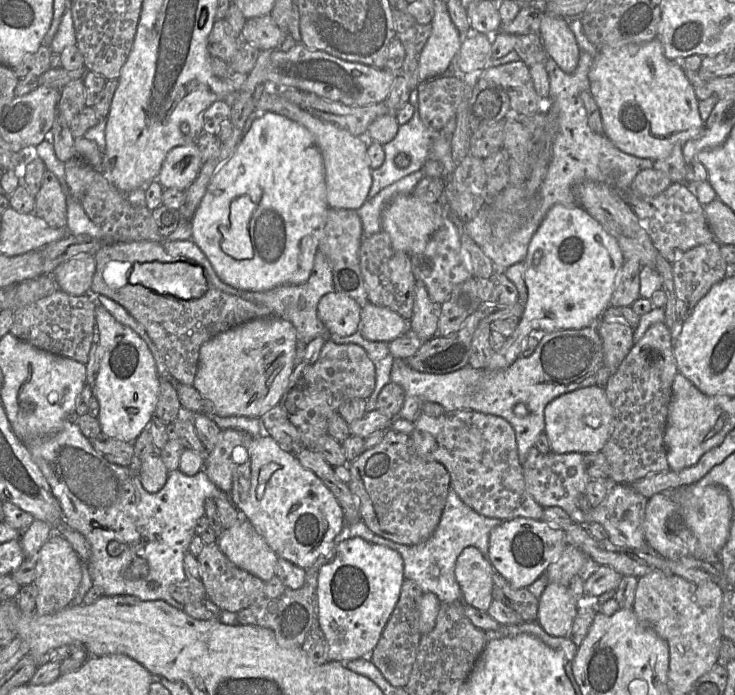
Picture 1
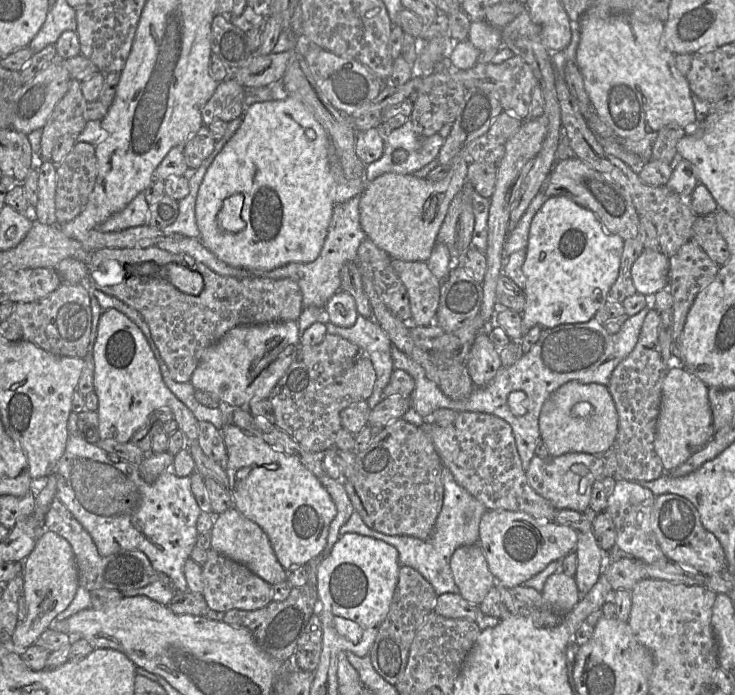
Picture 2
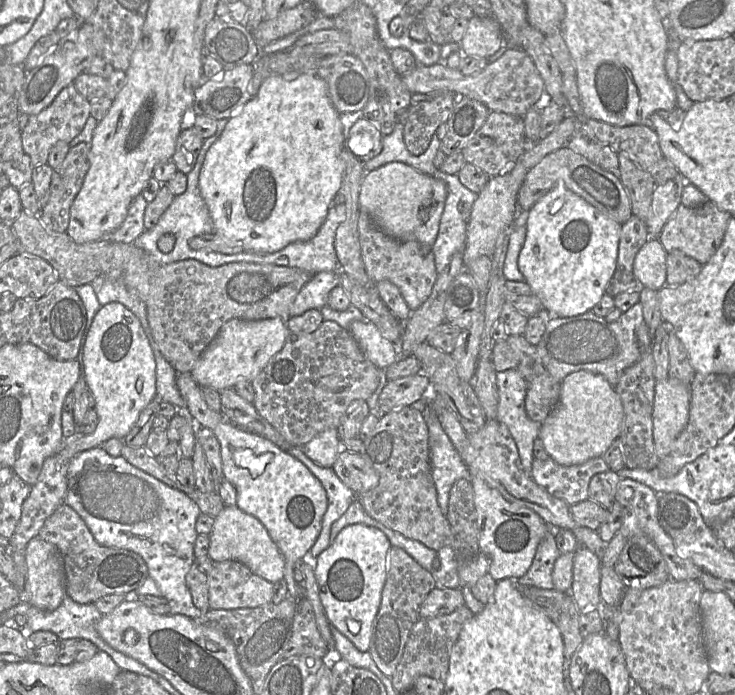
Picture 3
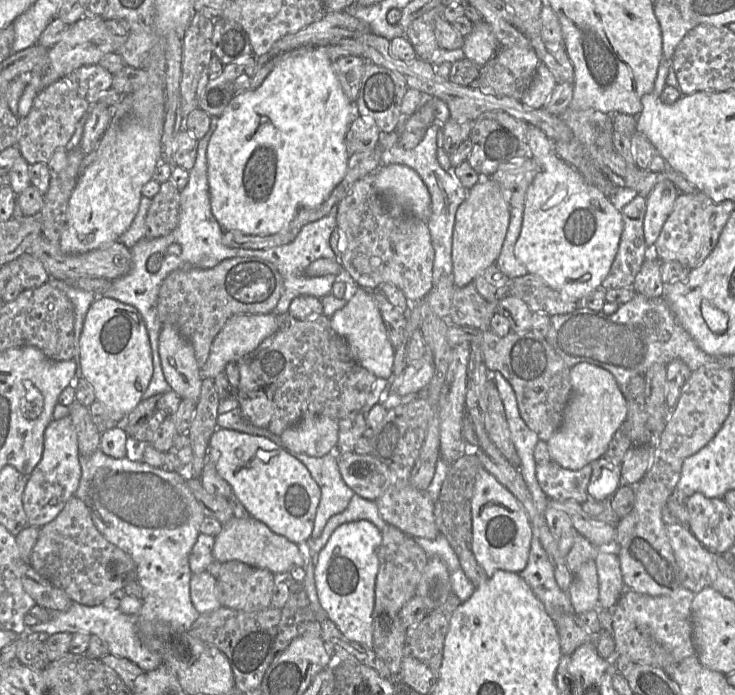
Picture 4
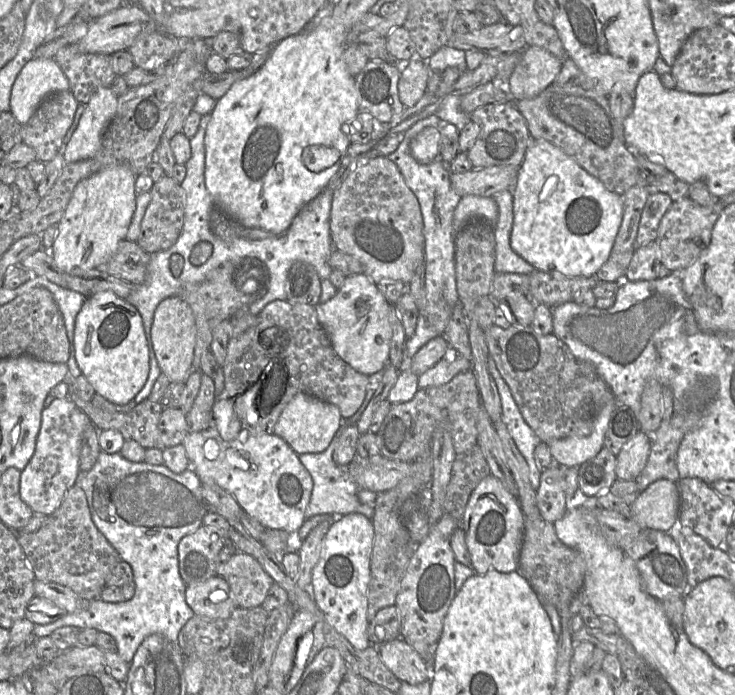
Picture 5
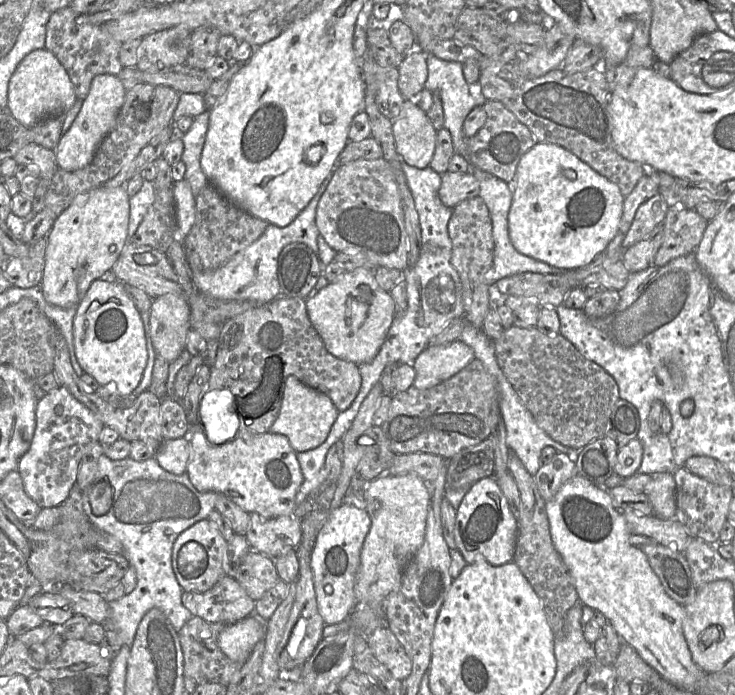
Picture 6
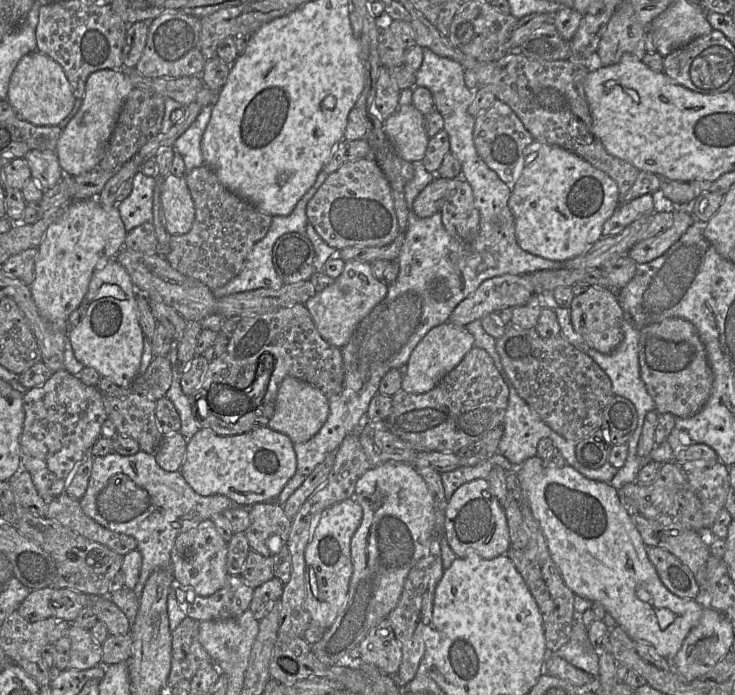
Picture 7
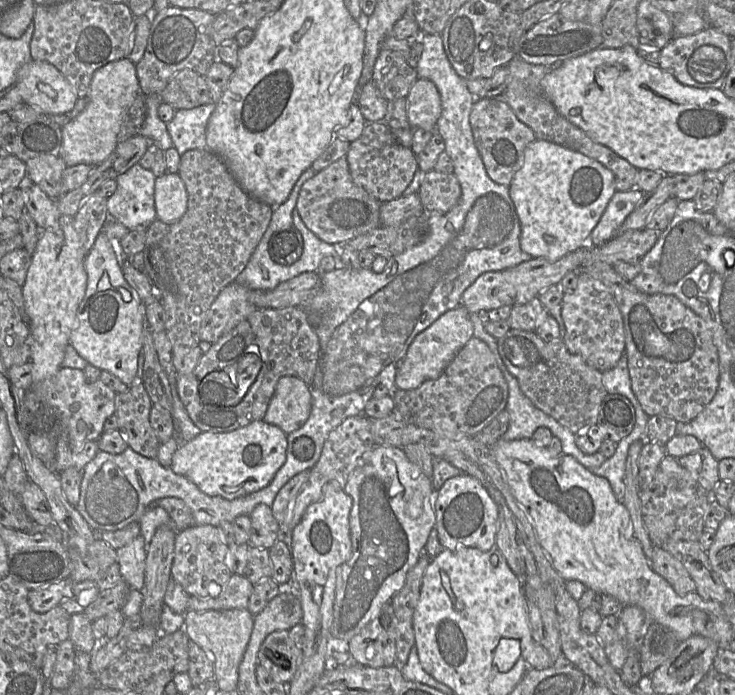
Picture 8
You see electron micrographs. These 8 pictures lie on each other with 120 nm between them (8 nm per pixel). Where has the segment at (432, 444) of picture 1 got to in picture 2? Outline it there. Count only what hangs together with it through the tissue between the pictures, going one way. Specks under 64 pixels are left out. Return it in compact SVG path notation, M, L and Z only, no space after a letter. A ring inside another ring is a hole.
M461 411L450 426L424 421L421 428L432 440L442 464L451 471L455 481L487 510L522 511L535 519L555 521L557 509L530 486L512 428L505 420L492 414Z

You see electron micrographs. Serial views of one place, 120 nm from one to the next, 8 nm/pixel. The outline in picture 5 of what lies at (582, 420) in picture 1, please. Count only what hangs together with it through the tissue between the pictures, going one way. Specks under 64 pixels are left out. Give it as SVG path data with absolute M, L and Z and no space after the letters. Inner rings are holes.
M616 399L608 401L592 422L592 431L584 437L566 437L548 444L553 462L560 466L579 467L595 457L604 447L604 437L611 414L617 406Z

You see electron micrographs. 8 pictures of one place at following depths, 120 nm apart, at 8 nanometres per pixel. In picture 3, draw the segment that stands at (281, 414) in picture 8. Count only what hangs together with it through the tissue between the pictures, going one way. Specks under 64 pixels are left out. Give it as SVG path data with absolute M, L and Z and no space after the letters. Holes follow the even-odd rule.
M338 428L327 429L301 447L302 452L321 467L333 468L340 453L342 441Z

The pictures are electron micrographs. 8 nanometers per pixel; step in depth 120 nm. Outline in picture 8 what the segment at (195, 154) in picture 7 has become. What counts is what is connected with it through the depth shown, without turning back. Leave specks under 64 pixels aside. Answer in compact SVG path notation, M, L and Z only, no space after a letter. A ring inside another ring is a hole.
M215 103L191 109L179 109L167 123L173 146L180 155L188 150L204 150L206 147L206 128L208 120L216 108Z

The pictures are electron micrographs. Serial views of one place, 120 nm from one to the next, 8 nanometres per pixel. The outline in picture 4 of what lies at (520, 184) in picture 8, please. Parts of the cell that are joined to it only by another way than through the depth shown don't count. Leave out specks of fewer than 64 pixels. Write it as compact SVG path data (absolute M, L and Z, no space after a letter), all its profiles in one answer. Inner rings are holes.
M529 124L527 137L527 158L534 159L540 171L526 191L521 231L514 246L515 257L529 273L542 278L561 295L582 301L601 287L610 271L623 231L622 213L601 191L587 183L577 170L558 157L553 148L553 141L544 131Z

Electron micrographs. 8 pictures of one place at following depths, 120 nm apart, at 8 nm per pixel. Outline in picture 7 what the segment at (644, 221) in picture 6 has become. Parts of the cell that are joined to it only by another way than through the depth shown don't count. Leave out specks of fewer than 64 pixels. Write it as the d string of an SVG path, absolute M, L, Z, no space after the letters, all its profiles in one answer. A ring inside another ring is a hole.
M650 194L642 195L629 202L621 203L602 228L602 237L621 233L628 225L643 214L653 214L654 200Z

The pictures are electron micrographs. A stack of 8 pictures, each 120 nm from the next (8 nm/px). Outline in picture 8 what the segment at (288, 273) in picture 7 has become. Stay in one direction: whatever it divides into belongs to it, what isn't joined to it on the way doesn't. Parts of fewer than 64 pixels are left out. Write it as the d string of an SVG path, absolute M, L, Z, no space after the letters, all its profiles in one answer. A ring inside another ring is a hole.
M295 227L275 233L269 243L269 253L276 263L292 265L303 253L301 233Z

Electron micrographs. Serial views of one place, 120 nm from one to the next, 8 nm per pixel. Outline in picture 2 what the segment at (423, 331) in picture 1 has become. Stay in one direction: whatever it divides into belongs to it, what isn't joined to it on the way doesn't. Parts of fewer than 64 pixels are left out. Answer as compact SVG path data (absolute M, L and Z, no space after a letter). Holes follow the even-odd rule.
M391 259L391 264L404 284L412 314L411 325L426 327L436 324L442 281L434 276L423 261Z

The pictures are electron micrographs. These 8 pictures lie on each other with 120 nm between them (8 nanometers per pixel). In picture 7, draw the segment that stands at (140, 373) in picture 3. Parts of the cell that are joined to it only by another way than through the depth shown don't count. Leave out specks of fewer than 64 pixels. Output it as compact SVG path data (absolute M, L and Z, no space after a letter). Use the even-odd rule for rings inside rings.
M115 258L108 259L103 269L96 269L93 272L84 299L67 321L67 337L76 359L84 367L95 369L101 377L111 379L120 387L131 388L133 381L139 375L144 334L137 314L137 289L127 271Z

